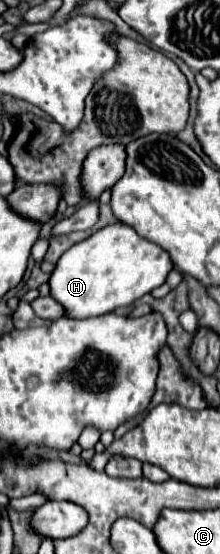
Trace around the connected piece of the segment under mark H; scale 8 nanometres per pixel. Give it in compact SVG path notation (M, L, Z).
M110 224L60 256L48 280L50 296L64 308L66 318L90 318L134 304L164 284L172 268L168 252L160 246L138 238L128 224Z

